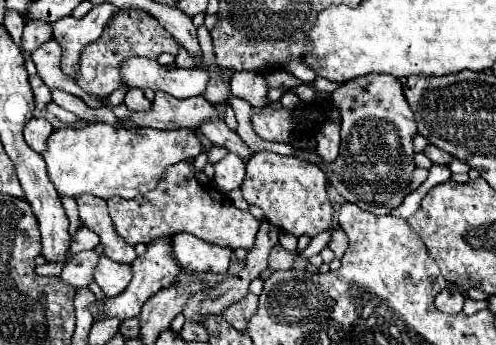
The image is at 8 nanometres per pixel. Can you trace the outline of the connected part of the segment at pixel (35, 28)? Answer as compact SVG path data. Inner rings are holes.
M28 22L22 34L22 48L24 52L32 54L40 44L50 40L50 24L46 22Z

